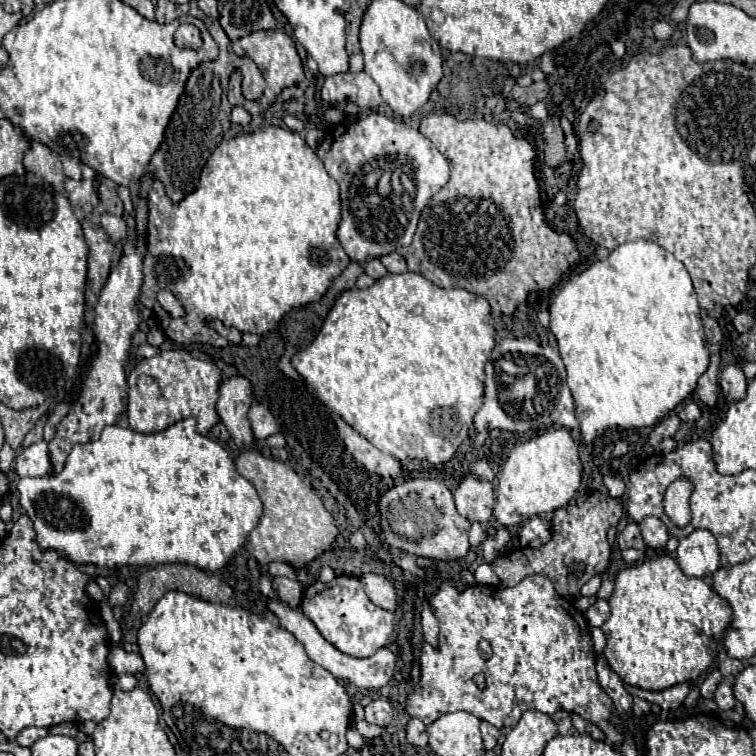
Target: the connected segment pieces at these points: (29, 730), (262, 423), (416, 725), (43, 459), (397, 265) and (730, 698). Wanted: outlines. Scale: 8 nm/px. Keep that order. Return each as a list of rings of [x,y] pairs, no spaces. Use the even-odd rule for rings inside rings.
[[[26,727],[26,729],[22,729],[20,731],[20,735],[16,737],[16,741],[20,743],[20,745],[26,745],[26,747],[30,747],[36,739],[40,739],[40,737],[46,737],[48,735],[48,727]]]
[[[252,405],[250,411],[248,411],[248,419],[250,419],[250,427],[254,431],[254,437],[256,439],[268,439],[270,435],[278,433],[278,423],[276,419],[272,417],[272,413],[268,411],[268,407],[264,405]]]
[[[410,719],[406,727],[406,741],[414,747],[428,747],[426,725],[420,719]]]
[[[44,441],[22,449],[16,455],[16,459],[24,459],[24,473],[44,473],[44,475],[52,473],[48,445]]]
[[[388,253],[388,255],[380,257],[380,261],[390,273],[404,273],[406,271],[406,261],[398,253]]]
[[[722,681],[722,683],[718,685],[716,693],[714,693],[714,701],[718,703],[720,711],[732,709],[732,707],[736,705],[736,699],[734,699],[734,695],[732,695],[732,685],[726,683],[726,681]]]

